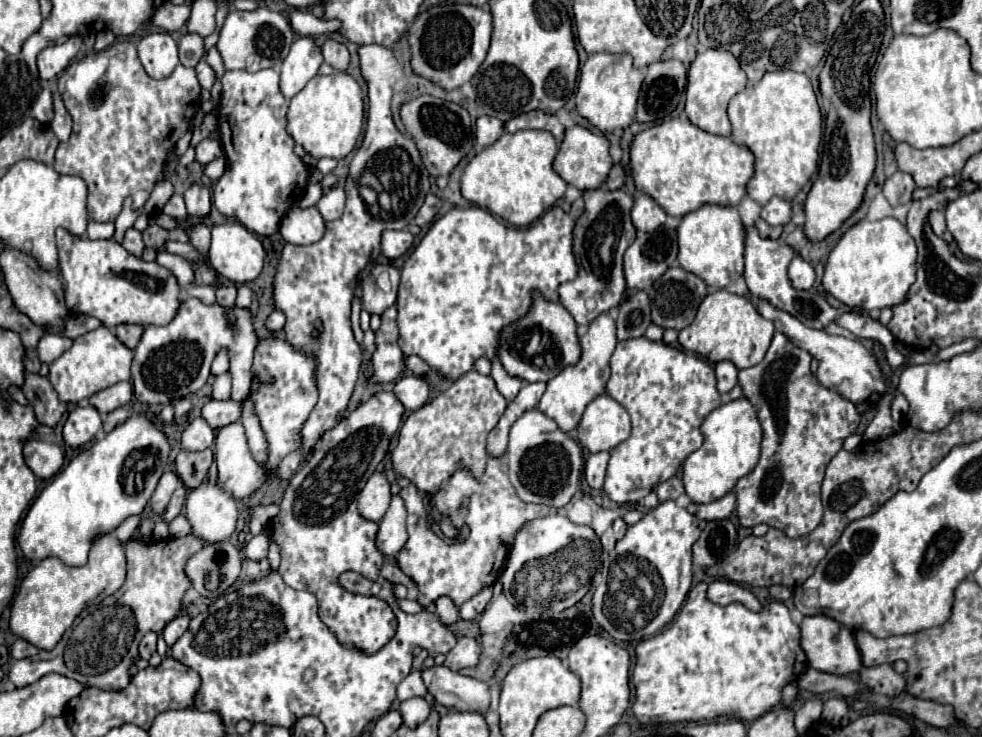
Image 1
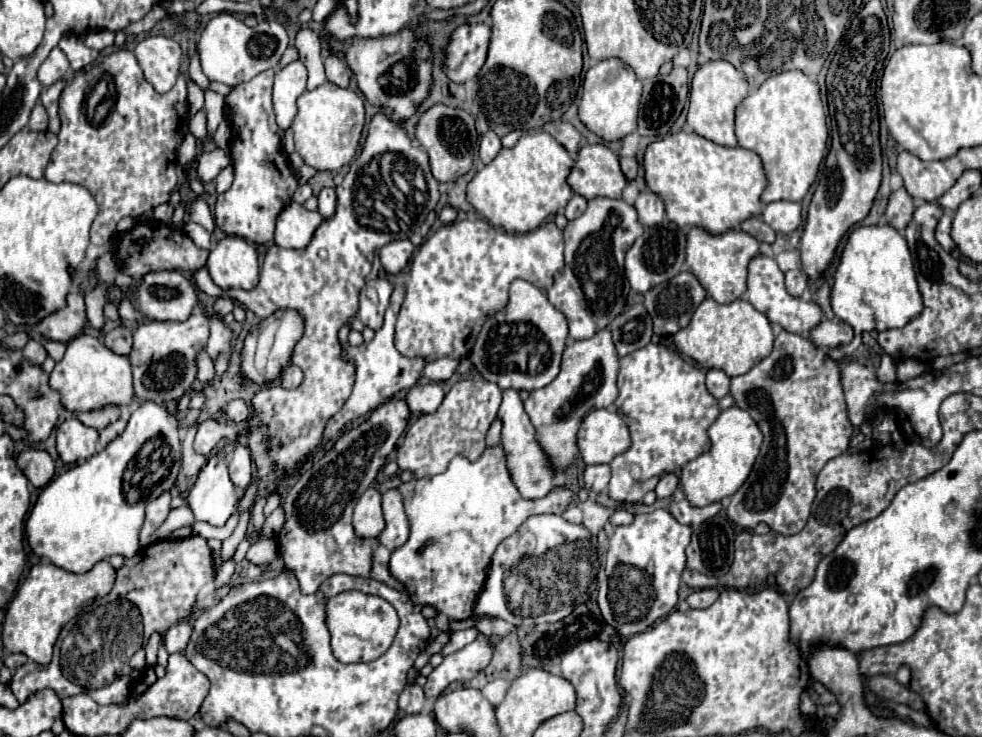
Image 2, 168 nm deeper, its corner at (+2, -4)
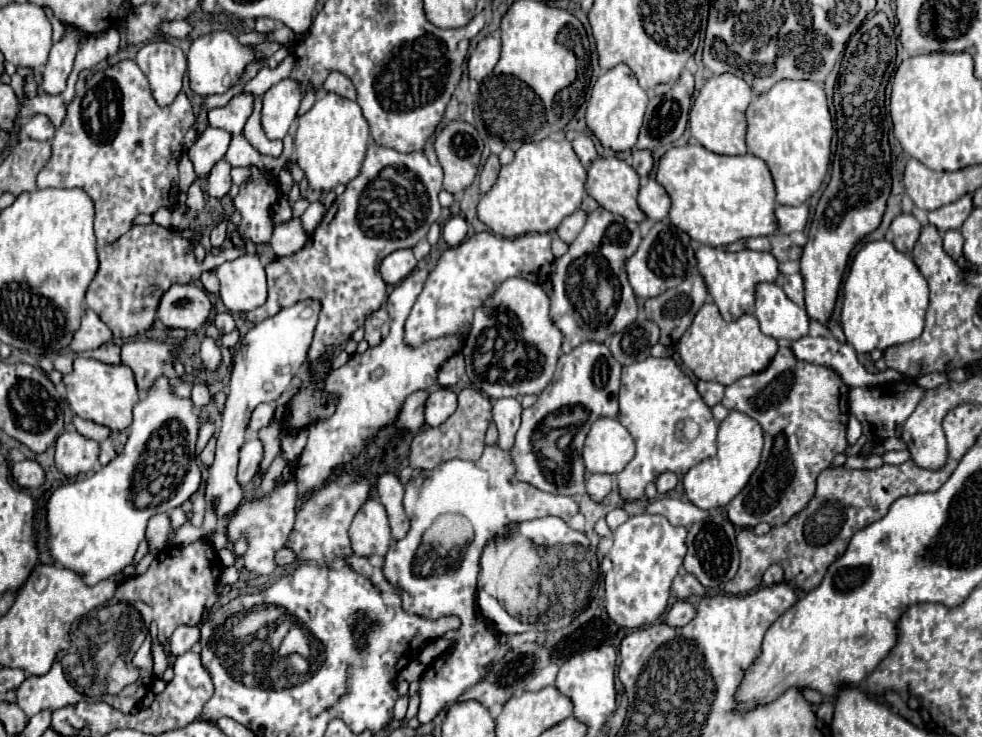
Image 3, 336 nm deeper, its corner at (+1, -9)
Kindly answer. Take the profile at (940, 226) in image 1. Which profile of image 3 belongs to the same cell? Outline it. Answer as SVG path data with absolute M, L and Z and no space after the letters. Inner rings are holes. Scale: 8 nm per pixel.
M950 230L950 232L944 232L944 250L946 254L952 258L952 260L958 260L962 256L962 244L964 244L964 238L960 234L960 230Z

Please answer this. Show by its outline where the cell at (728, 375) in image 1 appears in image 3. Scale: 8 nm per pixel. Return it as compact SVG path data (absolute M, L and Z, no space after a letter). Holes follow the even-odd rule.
M698 380L696 382L696 390L702 396L704 404L710 406L710 408L716 406L724 396L724 386L718 384L718 382L702 382L702 380Z

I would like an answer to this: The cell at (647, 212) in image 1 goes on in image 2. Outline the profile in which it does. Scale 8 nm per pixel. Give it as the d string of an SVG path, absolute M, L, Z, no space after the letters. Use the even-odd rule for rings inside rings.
M641 191L637 201L635 201L635 209L639 215L639 223L645 227L657 225L663 221L665 217L665 207L659 195L651 193L651 191Z

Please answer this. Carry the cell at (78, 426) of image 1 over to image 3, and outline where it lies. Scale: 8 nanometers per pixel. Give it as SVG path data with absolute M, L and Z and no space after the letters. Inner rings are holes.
M76 430L64 432L56 442L56 468L64 476L86 474L98 460L98 442L84 438Z

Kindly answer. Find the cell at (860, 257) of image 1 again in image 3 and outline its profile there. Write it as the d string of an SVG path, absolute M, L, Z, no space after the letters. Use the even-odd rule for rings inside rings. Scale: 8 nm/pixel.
M876 240L862 246L854 256L844 282L840 316L846 340L858 354L870 354L876 348L884 352L890 346L916 340L924 330L926 308L928 284L910 256L898 252L888 240Z

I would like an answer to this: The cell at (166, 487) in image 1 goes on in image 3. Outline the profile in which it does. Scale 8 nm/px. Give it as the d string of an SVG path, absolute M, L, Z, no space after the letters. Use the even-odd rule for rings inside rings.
M158 514L150 518L150 524L146 528L146 540L148 540L148 552L156 554L166 548L170 536L170 520L166 514Z

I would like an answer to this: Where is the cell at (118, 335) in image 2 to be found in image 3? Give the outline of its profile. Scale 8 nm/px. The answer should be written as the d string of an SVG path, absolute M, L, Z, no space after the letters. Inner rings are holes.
M114 342L104 344L104 346L96 348L96 350L92 350L90 356L92 356L94 360L104 362L104 364L120 364L120 346L114 344Z

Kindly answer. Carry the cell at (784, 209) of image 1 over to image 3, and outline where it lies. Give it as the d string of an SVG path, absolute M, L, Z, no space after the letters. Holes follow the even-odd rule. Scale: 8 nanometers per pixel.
M800 204L800 206L778 206L776 208L776 218L778 218L778 230L784 234L790 234L794 230L804 230L808 224L808 214L810 206Z

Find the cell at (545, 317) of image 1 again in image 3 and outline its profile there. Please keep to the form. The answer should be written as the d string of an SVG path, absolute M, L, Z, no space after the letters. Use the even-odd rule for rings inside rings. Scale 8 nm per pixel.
M526 278L504 280L496 292L484 300L474 312L472 328L462 346L466 374L476 390L484 392L490 400L498 400L506 396L540 394L542 388L546 388L554 374L562 344L562 332L554 328L548 306L550 300L542 286Z

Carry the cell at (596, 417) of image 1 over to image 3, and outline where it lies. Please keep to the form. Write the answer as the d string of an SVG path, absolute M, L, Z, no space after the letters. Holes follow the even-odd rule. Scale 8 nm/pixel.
M600 418L586 436L582 456L588 472L618 474L634 458L634 440L616 418Z

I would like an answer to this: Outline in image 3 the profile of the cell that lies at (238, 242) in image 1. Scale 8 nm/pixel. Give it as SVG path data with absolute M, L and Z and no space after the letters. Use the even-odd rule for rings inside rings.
M256 254L240 256L232 262L224 262L216 268L216 276L220 280L220 296L224 306L230 312L250 312L266 302L266 272Z

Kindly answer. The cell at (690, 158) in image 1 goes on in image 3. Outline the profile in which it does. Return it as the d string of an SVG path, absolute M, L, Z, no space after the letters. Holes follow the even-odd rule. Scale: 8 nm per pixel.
M686 144L662 156L656 180L672 198L672 224L704 246L720 248L744 238L770 236L778 230L772 174L766 162L752 154L720 156L700 144Z

